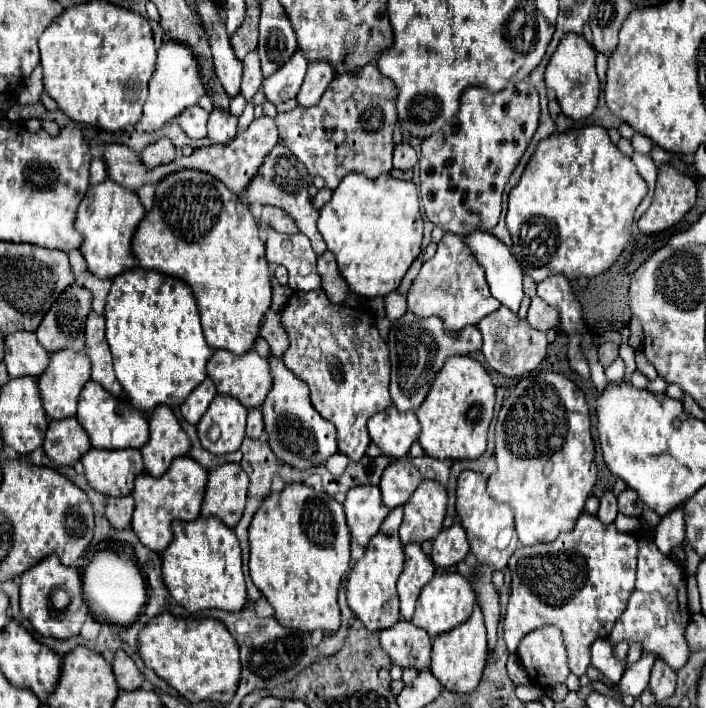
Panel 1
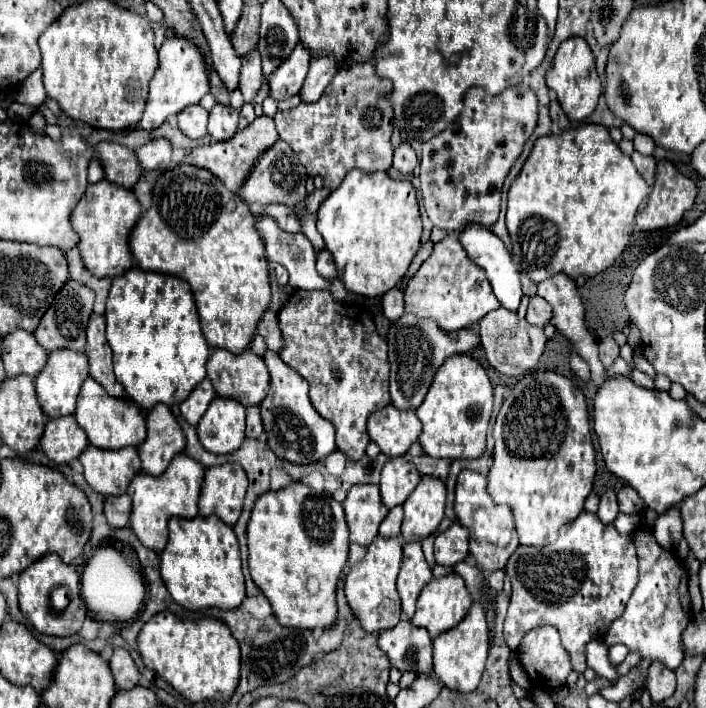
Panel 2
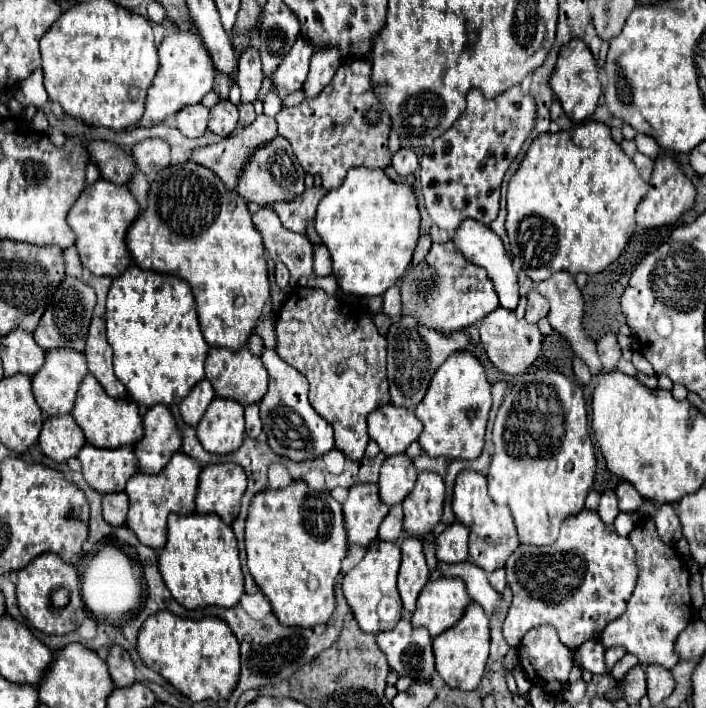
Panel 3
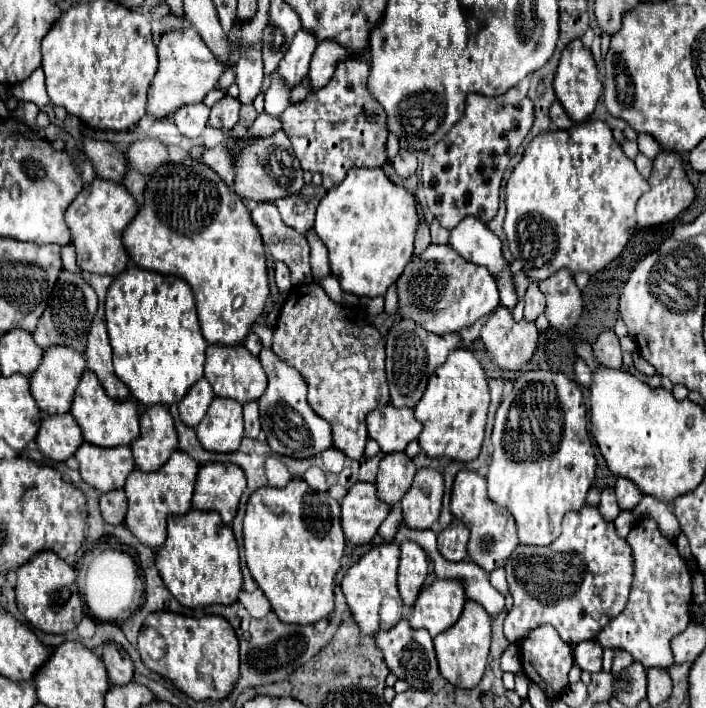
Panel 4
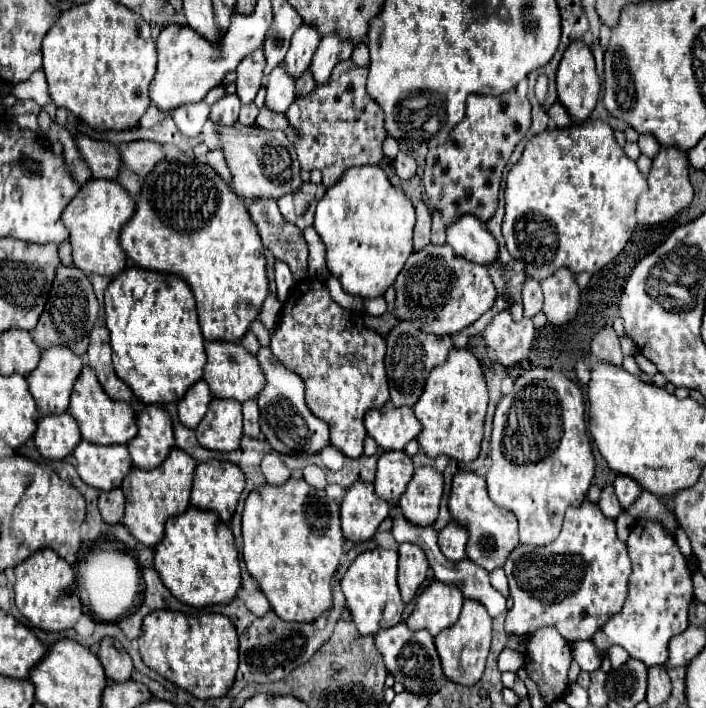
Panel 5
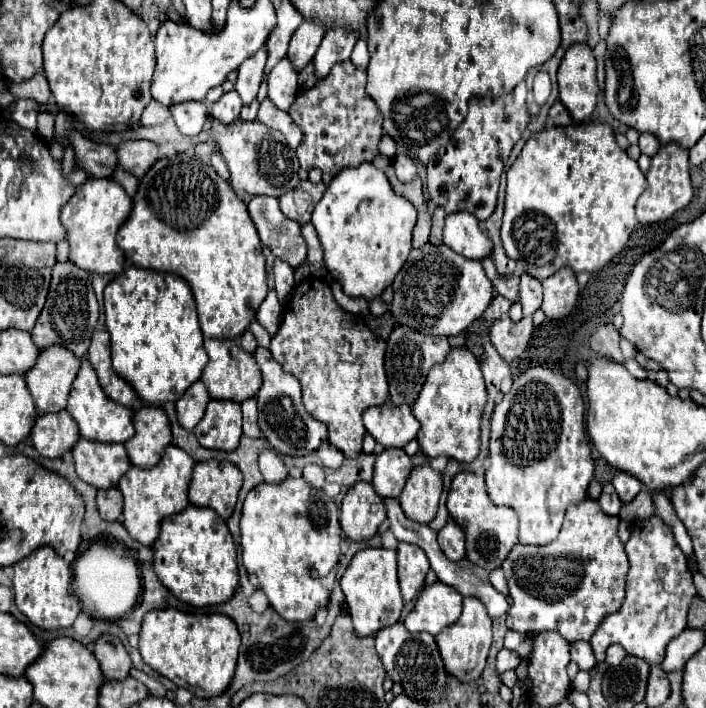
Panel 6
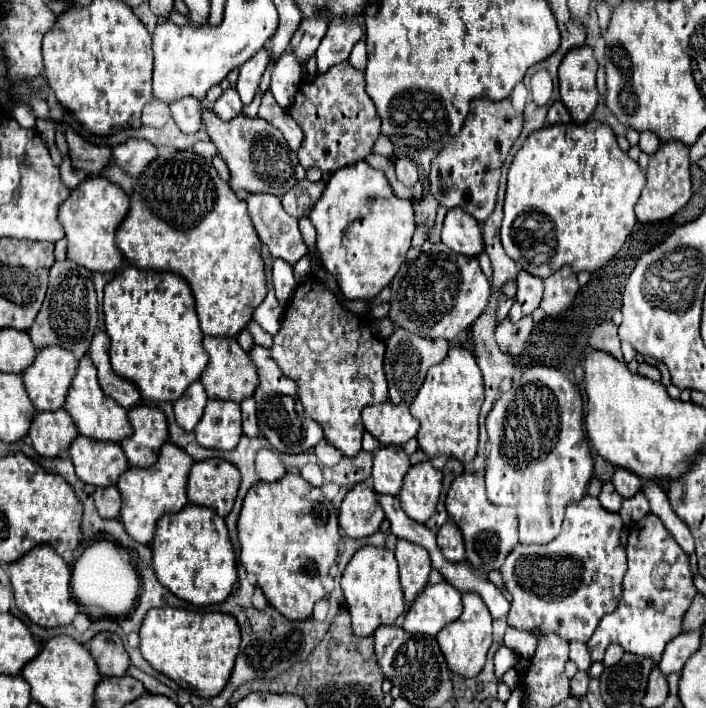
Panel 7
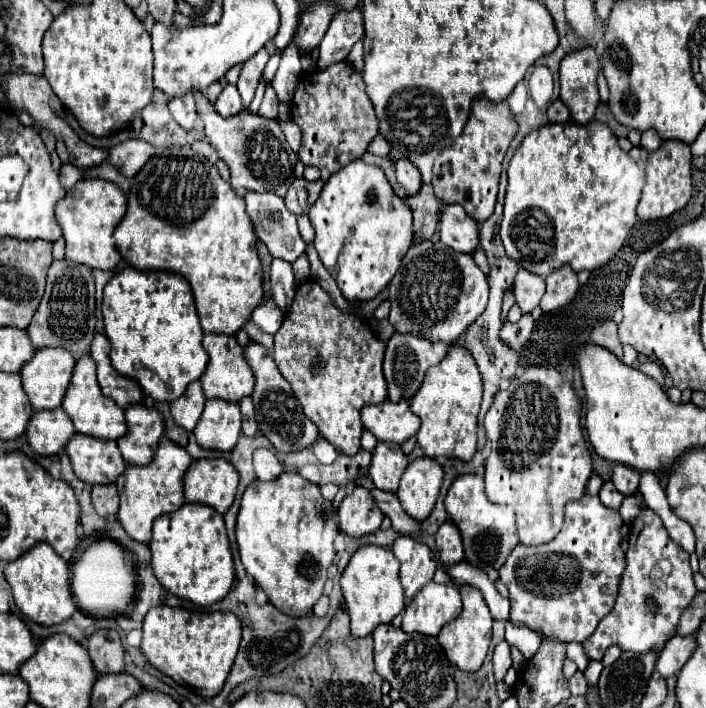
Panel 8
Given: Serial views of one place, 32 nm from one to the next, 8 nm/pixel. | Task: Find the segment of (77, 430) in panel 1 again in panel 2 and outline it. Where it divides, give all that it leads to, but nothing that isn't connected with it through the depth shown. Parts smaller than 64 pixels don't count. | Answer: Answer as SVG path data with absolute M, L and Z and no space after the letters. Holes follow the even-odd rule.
M74 416L52 418L46 424L42 442L44 454L56 464L70 464L88 448L88 436Z

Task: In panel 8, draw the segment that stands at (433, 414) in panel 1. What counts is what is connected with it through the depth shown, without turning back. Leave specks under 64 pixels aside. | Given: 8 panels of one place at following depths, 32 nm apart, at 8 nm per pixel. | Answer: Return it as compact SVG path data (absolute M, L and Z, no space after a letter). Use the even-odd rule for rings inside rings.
M452 344L446 358L426 372L426 378L410 402L410 410L420 418L422 426L416 434L418 446L428 458L448 456L470 462L476 452L478 412L482 402L482 376L464 346Z

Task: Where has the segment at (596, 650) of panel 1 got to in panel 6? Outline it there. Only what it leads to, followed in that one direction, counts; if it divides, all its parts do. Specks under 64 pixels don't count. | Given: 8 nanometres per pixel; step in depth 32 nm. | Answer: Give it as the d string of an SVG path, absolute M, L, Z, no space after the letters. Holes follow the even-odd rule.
M572 642L570 646L570 654L572 654L572 660L580 666L580 670L594 670L598 666L598 660L592 652L592 646L590 642Z

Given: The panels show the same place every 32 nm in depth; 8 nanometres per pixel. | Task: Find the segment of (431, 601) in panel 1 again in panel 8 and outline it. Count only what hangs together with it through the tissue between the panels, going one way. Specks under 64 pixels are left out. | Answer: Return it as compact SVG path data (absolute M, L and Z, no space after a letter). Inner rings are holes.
M426 584L406 606L402 630L436 636L444 624L462 612L460 590L454 584Z

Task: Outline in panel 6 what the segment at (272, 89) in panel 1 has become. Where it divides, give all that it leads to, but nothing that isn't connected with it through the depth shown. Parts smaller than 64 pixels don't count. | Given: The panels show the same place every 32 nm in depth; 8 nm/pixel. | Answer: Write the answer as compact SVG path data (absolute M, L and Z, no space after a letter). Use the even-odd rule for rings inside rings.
M304 20L300 28L294 32L286 58L292 62L296 72L304 70L306 64L312 60L312 56L320 46L322 36L324 36L324 28L320 28L318 24L312 24L312 20Z

